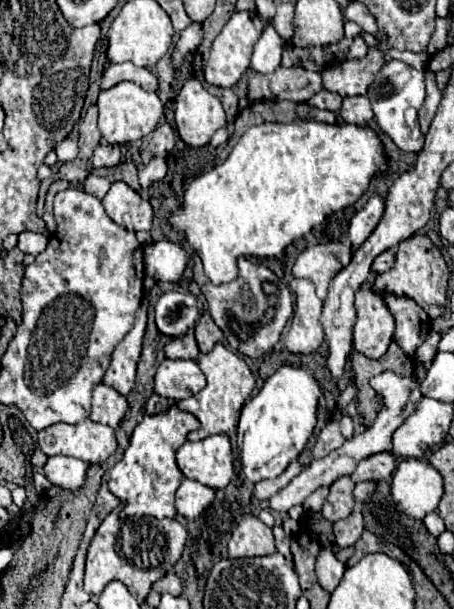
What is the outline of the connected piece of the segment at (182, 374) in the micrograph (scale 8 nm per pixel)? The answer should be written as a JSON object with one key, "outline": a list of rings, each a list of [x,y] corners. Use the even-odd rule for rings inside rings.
{"outline":[[[162,360],[162,364],[156,370],[154,378],[154,390],[170,398],[174,402],[180,402],[184,398],[190,398],[198,394],[206,386],[206,376],[198,368],[194,360]]]}

